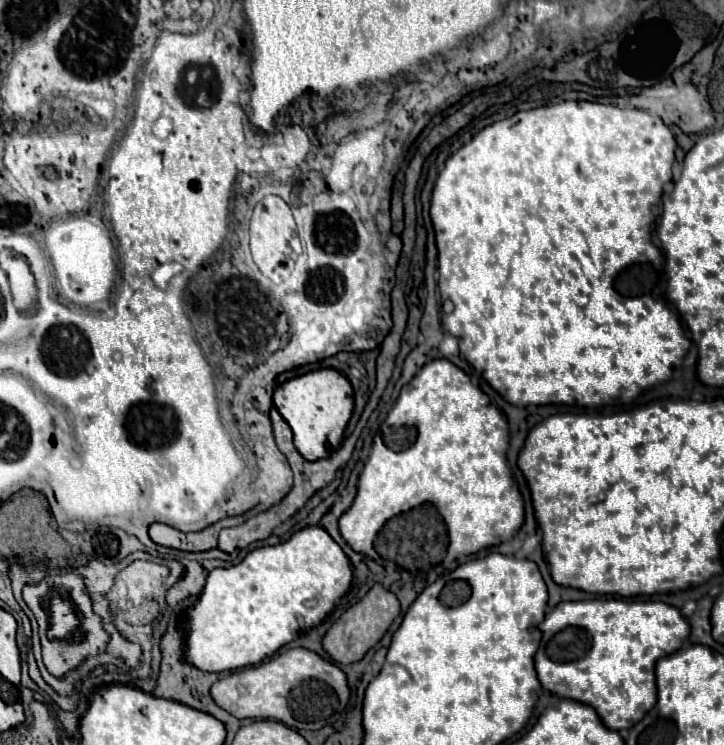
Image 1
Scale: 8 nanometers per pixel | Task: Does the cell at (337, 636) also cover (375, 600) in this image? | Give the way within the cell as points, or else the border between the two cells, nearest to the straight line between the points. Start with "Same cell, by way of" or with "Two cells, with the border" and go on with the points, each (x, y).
Same cell, by way of (341, 637), (361, 623)

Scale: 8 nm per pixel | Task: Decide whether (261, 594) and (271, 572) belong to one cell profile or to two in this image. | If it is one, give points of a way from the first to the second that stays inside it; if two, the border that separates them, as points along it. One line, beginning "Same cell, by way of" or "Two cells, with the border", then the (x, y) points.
Same cell, by way of (263, 596)

